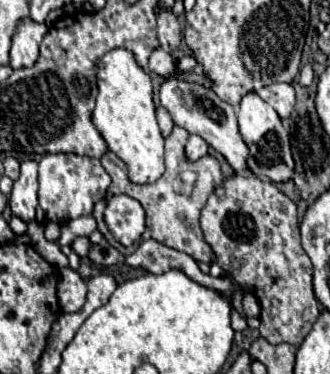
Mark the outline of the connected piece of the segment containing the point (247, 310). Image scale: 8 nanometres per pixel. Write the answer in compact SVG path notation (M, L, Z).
M243 295L243 313L245 313L245 317L259 317L259 311L261 311L261 307L259 307L257 299L253 295Z

